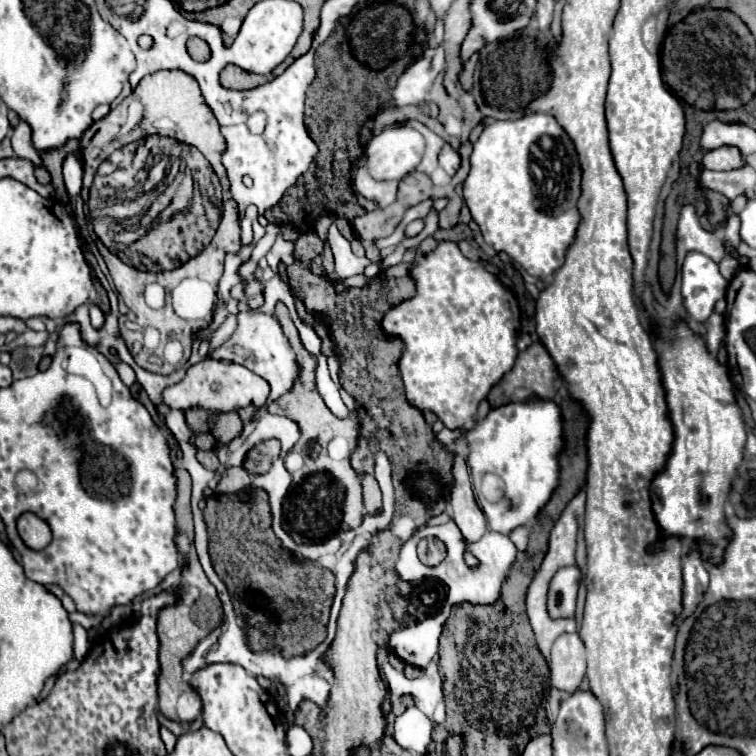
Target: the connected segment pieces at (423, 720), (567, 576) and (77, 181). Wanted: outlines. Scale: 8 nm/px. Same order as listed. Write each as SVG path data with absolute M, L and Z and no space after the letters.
M413 705L395 719L395 741L407 751L425 753L431 743L431 731L433 723Z
M577 565L563 567L555 573L555 579L551 581L549 587L549 601L547 601L547 609L553 619L575 613L579 583L581 583L581 569Z
M69 155L63 161L63 179L65 179L65 189L67 189L69 199L73 195L79 195L79 191L81 191L81 175L83 175L81 163L75 159L75 155Z

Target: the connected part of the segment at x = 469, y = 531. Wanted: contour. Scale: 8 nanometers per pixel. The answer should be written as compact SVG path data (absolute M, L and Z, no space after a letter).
M455 451L455 465L453 465L453 487L451 487L451 513L453 521L457 523L459 531L469 543L479 541L487 533L487 521L479 505L475 503L469 467L465 463L465 457Z

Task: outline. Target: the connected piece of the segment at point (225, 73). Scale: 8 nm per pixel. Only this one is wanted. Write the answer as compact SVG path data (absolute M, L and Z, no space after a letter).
M229 64L221 71L221 85L227 89L253 89L261 83L271 81L273 75L257 75L257 73L249 73L243 71L241 67Z

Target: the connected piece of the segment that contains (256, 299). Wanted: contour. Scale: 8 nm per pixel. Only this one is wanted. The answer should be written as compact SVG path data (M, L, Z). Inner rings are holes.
M247 279L247 303L249 307L259 307L263 303L261 285L257 279Z

